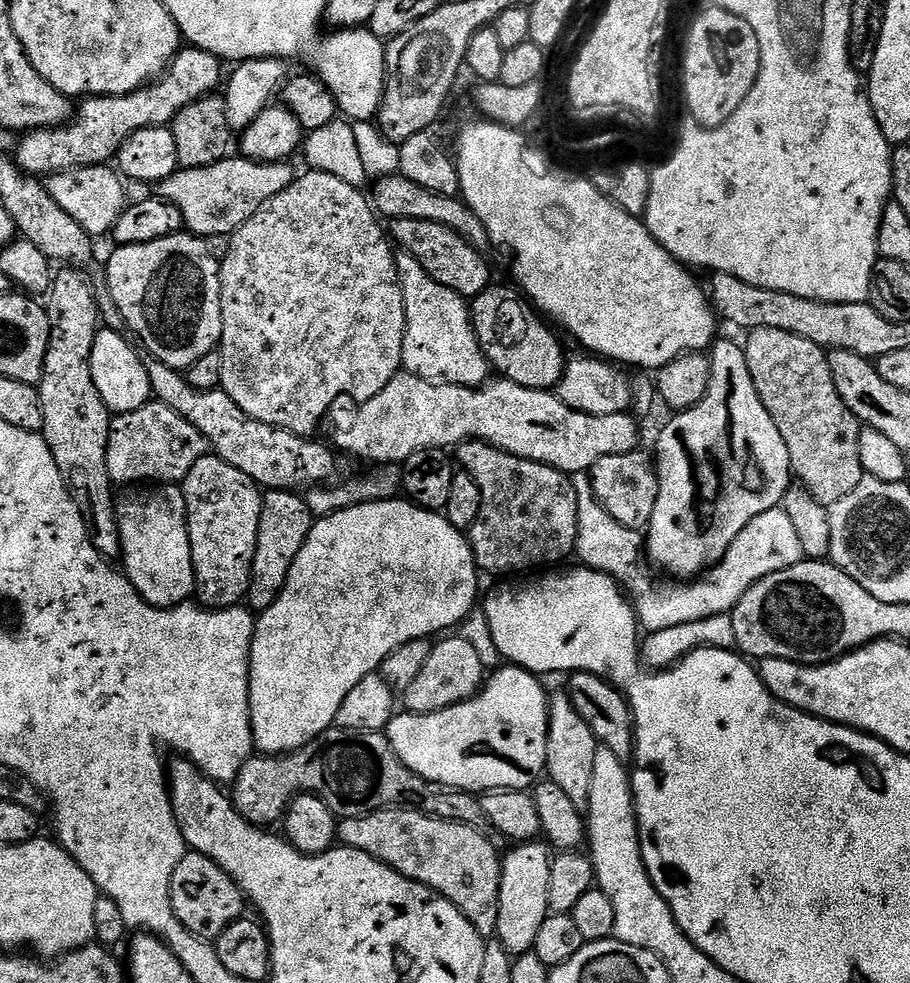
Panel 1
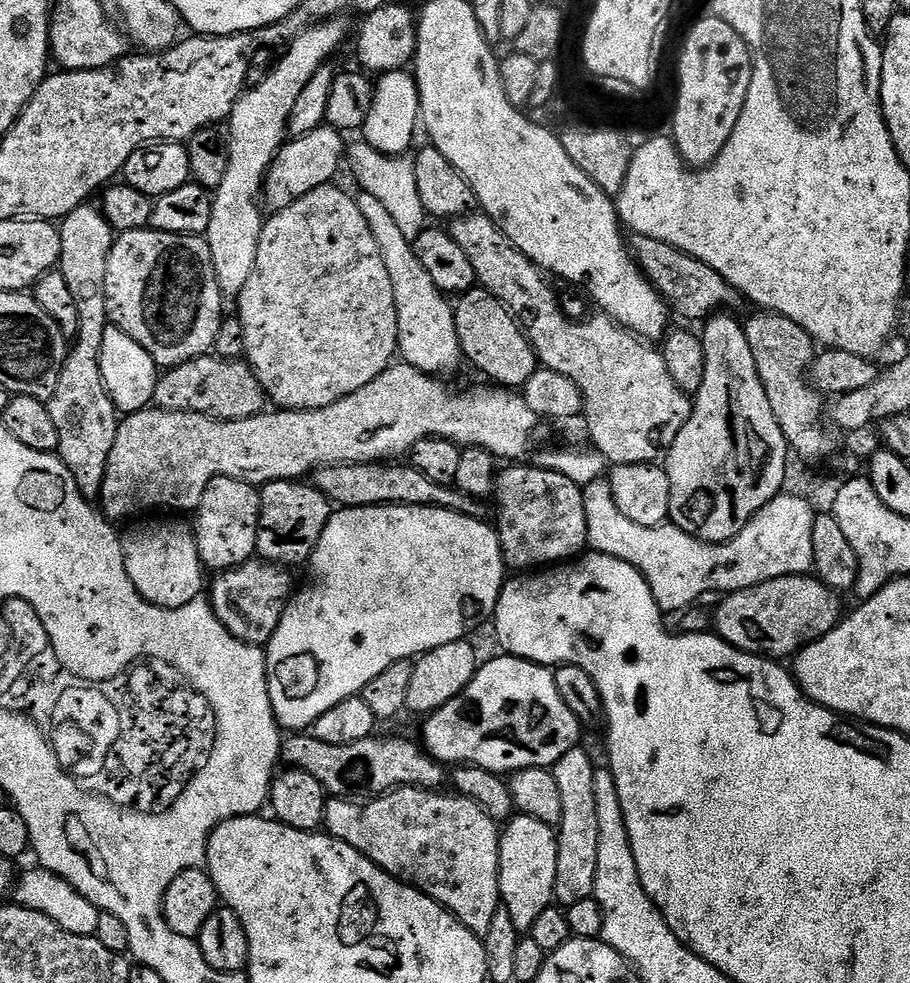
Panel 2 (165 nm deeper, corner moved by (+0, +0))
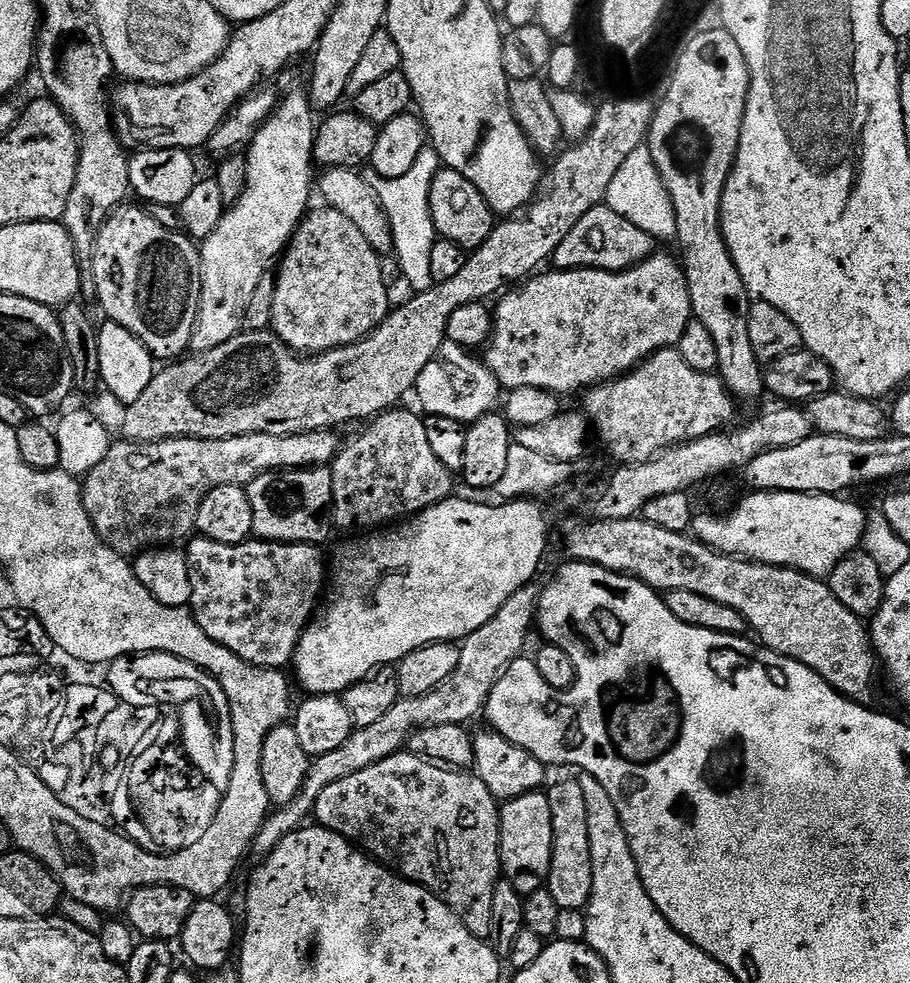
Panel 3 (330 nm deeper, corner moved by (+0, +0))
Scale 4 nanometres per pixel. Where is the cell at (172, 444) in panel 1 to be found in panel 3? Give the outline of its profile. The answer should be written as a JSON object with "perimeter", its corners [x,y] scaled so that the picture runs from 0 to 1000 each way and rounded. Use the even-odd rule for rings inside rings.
{"perimeter":[[[357,437],[322,444],[270,442],[243,448],[219,448],[201,444],[164,452],[132,446],[122,453],[112,470],[91,485],[95,523],[99,523],[99,531],[103,531],[107,543],[132,566],[145,568],[168,555],[189,555],[198,551],[193,549],[202,551],[212,544],[218,531],[218,519],[231,498],[240,498],[240,494],[249,492],[271,494],[289,480],[364,473],[376,455],[376,448],[369,443],[368,438]]]}

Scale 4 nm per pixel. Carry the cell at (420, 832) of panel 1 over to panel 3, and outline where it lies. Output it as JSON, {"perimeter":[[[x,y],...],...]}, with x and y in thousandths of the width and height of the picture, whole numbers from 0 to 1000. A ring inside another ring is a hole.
{"perimeter":[[[441,763],[433,766],[429,771],[420,771],[420,775],[411,775],[411,779],[402,779],[402,783],[393,783],[393,787],[385,787],[385,791],[376,791],[373,796],[367,796],[349,808],[349,816],[345,827],[345,834],[351,841],[363,844],[376,852],[386,855],[397,867],[409,872],[414,879],[421,879],[423,883],[443,891],[445,895],[453,895],[456,899],[462,899],[468,905],[473,905],[499,930],[503,930],[505,937],[521,950],[521,954],[540,957],[538,942],[542,932],[543,901],[552,893],[549,885],[549,823],[551,819],[534,804],[534,796],[530,796],[518,784],[490,781],[486,777],[476,777],[474,773],[459,771],[453,765]]]}

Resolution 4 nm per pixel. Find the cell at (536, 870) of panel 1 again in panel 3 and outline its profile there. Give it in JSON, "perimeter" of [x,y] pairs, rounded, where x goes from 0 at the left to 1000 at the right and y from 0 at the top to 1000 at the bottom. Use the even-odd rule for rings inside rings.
{"perimeter":[[[597,805],[574,808],[551,821],[549,885],[553,894],[558,895],[573,911],[587,909],[587,905],[601,900],[608,861],[609,840],[604,836],[604,816]]]}

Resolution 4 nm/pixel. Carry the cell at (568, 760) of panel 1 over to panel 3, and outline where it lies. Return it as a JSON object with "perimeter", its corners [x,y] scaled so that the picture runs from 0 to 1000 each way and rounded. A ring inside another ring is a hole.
{"perimeter":[[[636,792],[615,793],[600,809],[604,816],[604,836],[609,840],[609,861],[601,902],[615,925],[645,925],[651,913],[653,889],[648,877],[648,843],[644,829],[644,811],[640,808]]]}

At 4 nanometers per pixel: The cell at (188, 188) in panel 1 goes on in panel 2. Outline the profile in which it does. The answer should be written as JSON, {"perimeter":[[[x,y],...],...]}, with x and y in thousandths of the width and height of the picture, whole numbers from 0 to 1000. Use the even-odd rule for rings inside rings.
{"perimeter":[[[353,128],[341,132],[341,136],[321,138],[299,163],[295,177],[290,180],[288,208],[296,217],[309,216],[314,210],[327,205],[327,201],[336,201],[341,193],[349,193],[349,189],[358,189],[370,181],[369,174],[380,163],[380,142],[369,130]]]}

